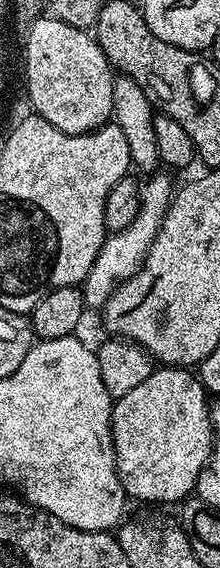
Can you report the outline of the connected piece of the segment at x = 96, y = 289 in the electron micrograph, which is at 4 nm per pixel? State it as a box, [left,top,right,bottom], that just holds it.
[83,174,175,308]

